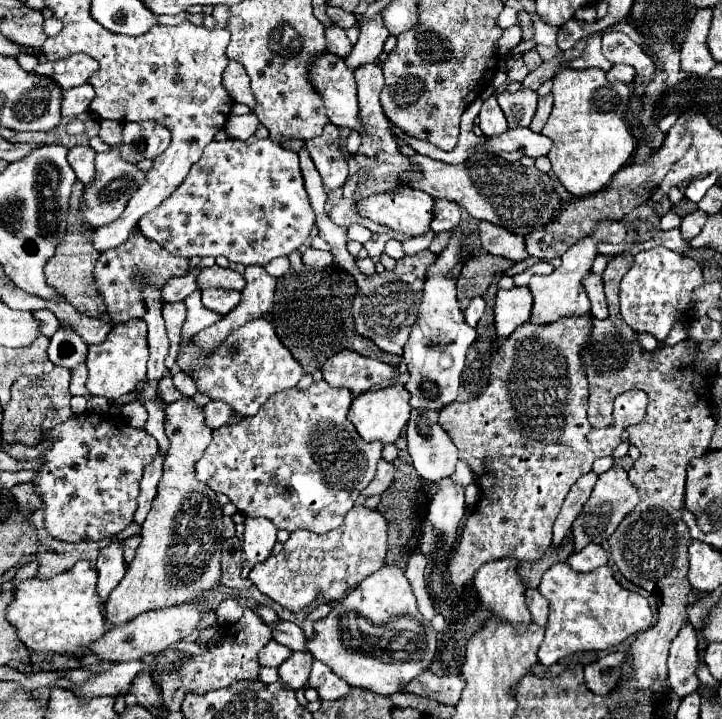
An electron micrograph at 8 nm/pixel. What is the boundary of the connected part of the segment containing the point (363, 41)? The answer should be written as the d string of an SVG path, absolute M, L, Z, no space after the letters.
M377 13L373 19L365 21L361 25L361 35L359 41L353 45L353 51L349 53L349 57L345 59L349 69L357 69L365 63L373 63L377 61L379 53L383 51L383 45L389 37L387 27L383 25L383 17L381 13Z

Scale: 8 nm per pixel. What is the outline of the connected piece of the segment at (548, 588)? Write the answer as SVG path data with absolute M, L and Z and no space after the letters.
M555 563L541 579L539 583L539 591L543 597L549 599L549 621L547 621L547 631L545 631L545 639L537 651L537 657L543 665L553 665L557 663L557 659L567 657L571 653L577 651L603 651L609 649L613 645L619 645L621 641L625 641L629 635L639 633L649 629L653 613L651 607L647 603L647 599L639 593L633 593L625 587L621 587L611 573L609 565L597 567L595 571L589 573L577 573L569 567L569 563Z

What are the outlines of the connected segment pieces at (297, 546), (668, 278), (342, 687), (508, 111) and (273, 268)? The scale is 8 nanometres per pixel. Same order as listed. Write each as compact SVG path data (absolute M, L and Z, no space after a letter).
M359 505L349 511L349 515L341 523L341 527L337 527L329 533L323 533L323 535L311 533L311 531L291 533L287 543L283 543L281 553L267 557L263 563L257 563L251 569L249 579L259 587L259 591L263 595L271 597L285 609L301 611L317 597L321 597L325 601L337 601L343 595L347 595L349 589L357 587L367 575L373 575L377 569L381 569L385 565L385 553L387 553L387 521L383 519L383 515L379 511L365 509L363 505Z
M653 247L635 255L633 267L621 281L621 317L639 333L649 333L663 341L677 319L683 319L691 309L691 293L703 283L703 273L697 261L665 247Z
M317 659L313 661L313 669L309 675L309 687L317 689L319 697L327 701L341 699L351 689L351 685L345 679L339 679L339 675L331 671L331 667L327 667L323 661L317 661Z
M519 89L515 93L511 91L499 91L497 93L497 101L509 121L509 127L529 127L533 115L535 115L535 109L537 109L537 93L533 89Z
M287 257L273 259L265 269L269 271L269 275L273 275L273 277L281 277L281 275L285 275L285 271L289 269L289 259L287 259Z

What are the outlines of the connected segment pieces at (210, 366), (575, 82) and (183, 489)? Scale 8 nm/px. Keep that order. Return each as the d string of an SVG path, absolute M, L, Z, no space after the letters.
M255 319L239 327L217 351L207 355L207 365L201 371L193 373L191 365L197 363L201 357L205 355L189 341L183 351L179 351L177 363L183 371L191 373L201 393L207 393L211 399L221 399L229 403L241 417L255 415L273 393L295 387L303 377L303 367L279 341L273 325L267 319Z
M563 67L553 77L551 93L555 103L541 133L553 141L553 147L547 153L553 173L571 195L583 197L601 191L631 159L637 147L635 137L623 119L631 99L631 87L625 83L607 83L603 69Z
M181 397L175 403L165 407L165 435L169 437L169 449L163 463L163 475L159 481L159 491L155 503L143 523L141 531L141 545L137 547L135 559L127 565L127 573L121 583L111 591L107 605L105 605L105 621L111 625L123 625L135 619L145 611L157 611L173 605L187 603L217 585L221 585L221 551L223 551L223 509L215 499L215 491L201 483L195 477L195 461L201 459L203 451L211 443L211 429L205 423L203 407L195 405L191 397Z

